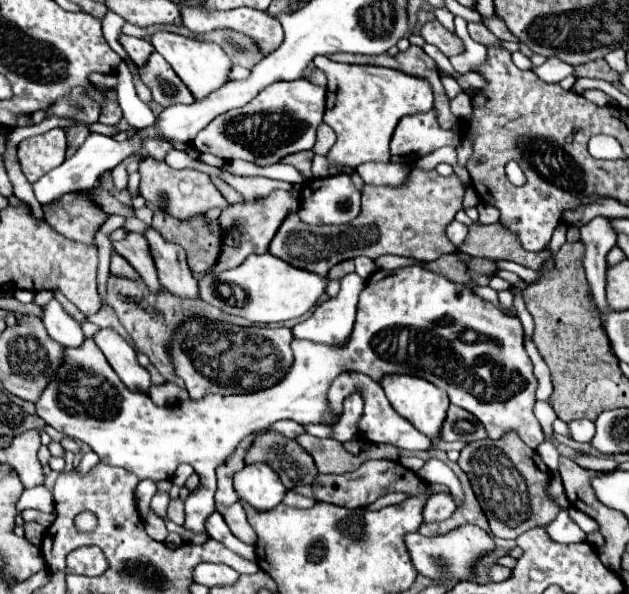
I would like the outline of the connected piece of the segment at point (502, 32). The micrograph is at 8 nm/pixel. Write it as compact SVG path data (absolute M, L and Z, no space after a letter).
M481 17L481 21L483 21L483 25L497 37L497 39L501 39L501 41L515 41L515 35L507 29L507 25L499 19L499 17Z

